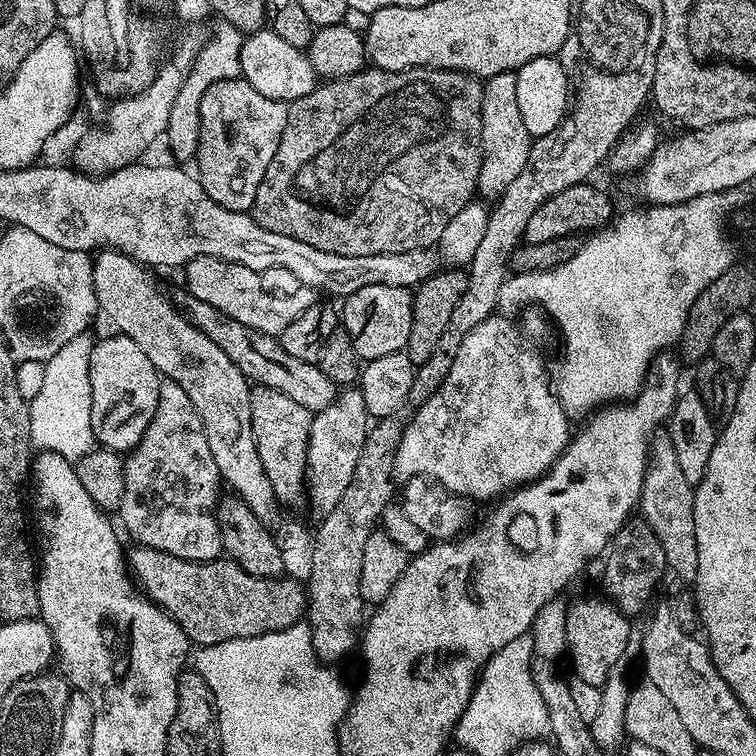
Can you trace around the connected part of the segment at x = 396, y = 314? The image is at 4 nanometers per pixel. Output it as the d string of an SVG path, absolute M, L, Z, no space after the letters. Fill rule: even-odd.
M362 286L362 290L354 290L354 294L343 297L342 328L345 328L346 339L354 342L354 350L361 361L367 362L374 358L382 358L382 354L403 352L408 347L410 324L412 322L413 293L398 286Z

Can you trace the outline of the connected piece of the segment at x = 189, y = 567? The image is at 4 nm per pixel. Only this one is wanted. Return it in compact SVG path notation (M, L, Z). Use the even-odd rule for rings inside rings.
M136 546L127 553L129 569L139 587L148 599L158 607L169 612L182 626L193 645L217 644L230 638L250 638L258 634L270 634L278 630L286 630L290 626L301 623L306 616L306 588L303 583L289 578L269 578L255 576L227 558L214 560L183 560L174 554L166 554L162 550Z

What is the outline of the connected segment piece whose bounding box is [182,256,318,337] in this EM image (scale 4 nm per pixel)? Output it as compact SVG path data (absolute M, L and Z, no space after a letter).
M199 256L184 265L182 275L188 285L186 291L194 298L202 298L209 306L214 306L226 318L264 332L268 336L279 337L280 333L301 316L310 306L317 303L317 289L303 284L290 270L271 268L270 270L250 270L234 262L226 262L209 256Z

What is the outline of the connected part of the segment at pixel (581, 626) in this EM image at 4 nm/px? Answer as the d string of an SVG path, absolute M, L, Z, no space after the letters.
M588 596L581 604L568 608L566 636L568 638L567 655L572 655L572 672L582 682L590 682L590 686L603 688L610 674L617 671L620 659L628 648L628 639L632 636L629 617L624 616L615 604L607 598L599 600L596 596Z

